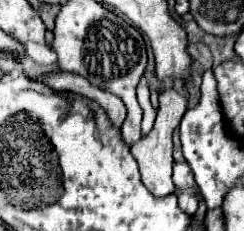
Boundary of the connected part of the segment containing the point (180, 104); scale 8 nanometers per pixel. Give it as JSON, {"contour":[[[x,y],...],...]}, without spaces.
{"contour":[[[160,89],[158,93],[158,117],[154,123],[154,129],[144,135],[136,145],[132,145],[132,155],[138,161],[140,173],[142,173],[142,183],[148,187],[148,191],[156,197],[166,197],[174,193],[174,183],[172,183],[172,135],[174,129],[180,125],[180,117],[186,111],[186,97],[178,93],[176,89]]]}

